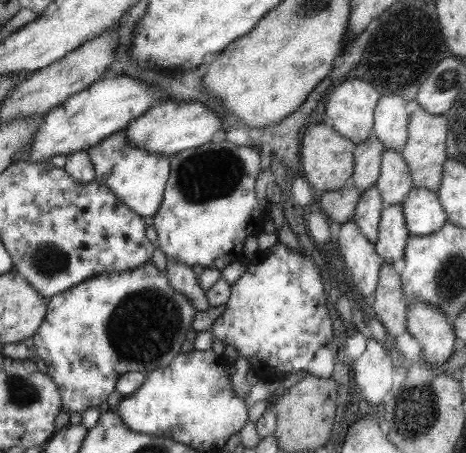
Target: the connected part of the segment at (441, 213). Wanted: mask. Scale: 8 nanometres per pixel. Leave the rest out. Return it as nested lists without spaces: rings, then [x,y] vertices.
[[[413,188],[401,204],[405,225],[412,236],[437,232],[448,221],[440,198],[433,190]]]

